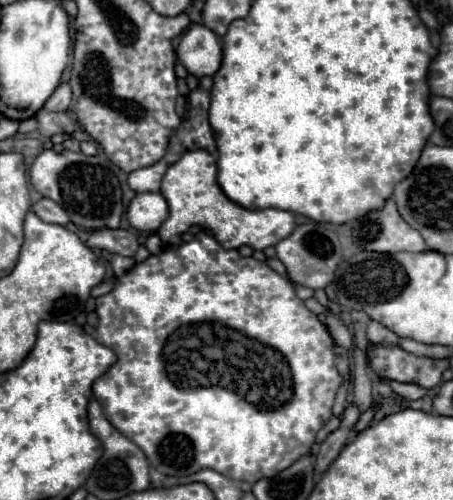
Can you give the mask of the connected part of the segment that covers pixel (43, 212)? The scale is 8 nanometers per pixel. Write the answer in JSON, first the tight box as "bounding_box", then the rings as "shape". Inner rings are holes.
{"bounding_box":[32,198,70,226],"shape":[[[42,198],[40,202],[36,202],[32,206],[34,214],[44,220],[44,222],[50,222],[50,224],[60,224],[60,226],[66,226],[70,222],[66,210],[62,210],[62,206],[58,206],[56,202],[50,202],[48,198]]]}

